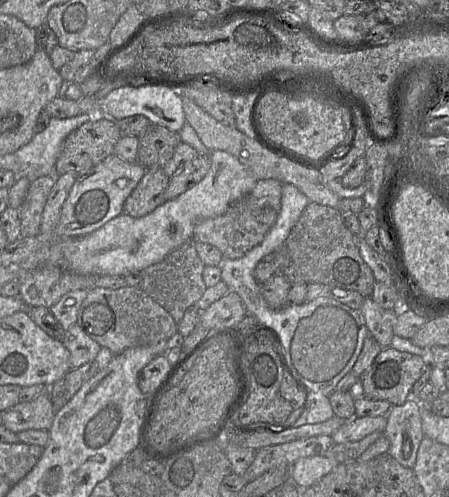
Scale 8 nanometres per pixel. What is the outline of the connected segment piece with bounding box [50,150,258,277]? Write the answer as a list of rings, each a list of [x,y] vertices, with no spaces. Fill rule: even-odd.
[[[210,151],[210,160],[210,171],[199,183],[176,198],[165,201],[151,213],[140,218],[122,213],[88,235],[52,243],[50,261],[73,273],[95,277],[123,277],[161,262],[192,238],[198,222],[225,213],[232,204],[250,193],[258,181],[246,166],[228,152]]]

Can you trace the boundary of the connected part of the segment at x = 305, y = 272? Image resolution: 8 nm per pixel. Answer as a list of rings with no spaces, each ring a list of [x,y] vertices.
[[[310,202],[288,235],[285,248],[289,266],[282,273],[292,284],[321,283],[371,297],[376,283],[374,274],[362,259],[355,235],[347,229],[337,208]]]

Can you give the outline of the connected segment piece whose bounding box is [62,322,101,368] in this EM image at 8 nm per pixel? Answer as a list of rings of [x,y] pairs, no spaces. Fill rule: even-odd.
[[[75,322],[64,332],[62,343],[70,353],[71,368],[95,360],[101,346]]]

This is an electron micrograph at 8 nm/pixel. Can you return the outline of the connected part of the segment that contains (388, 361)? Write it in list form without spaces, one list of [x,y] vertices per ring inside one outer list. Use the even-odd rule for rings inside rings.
[[[391,347],[383,348],[372,365],[360,376],[357,392],[372,400],[384,400],[392,406],[402,406],[412,397],[412,387],[425,371],[426,365],[426,356],[398,351]]]

